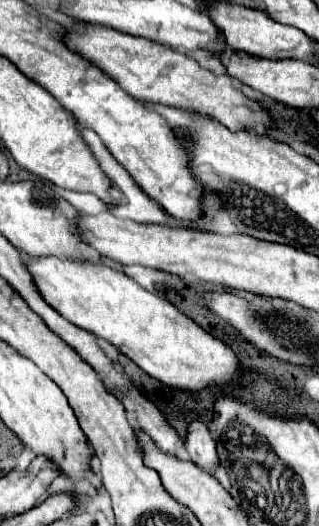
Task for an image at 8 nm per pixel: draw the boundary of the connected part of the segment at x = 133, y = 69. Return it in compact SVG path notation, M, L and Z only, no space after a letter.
M74 22L74 26L74 30L68 30L64 34L64 44L72 52L84 56L88 62L98 66L102 72L106 72L130 96L208 114L230 130L254 130L258 126L270 124L268 112L256 100L244 96L244 92L230 76L216 76L202 68L194 58L174 52L172 48L164 48L162 44L156 44L148 38L136 38L114 28L82 22Z

